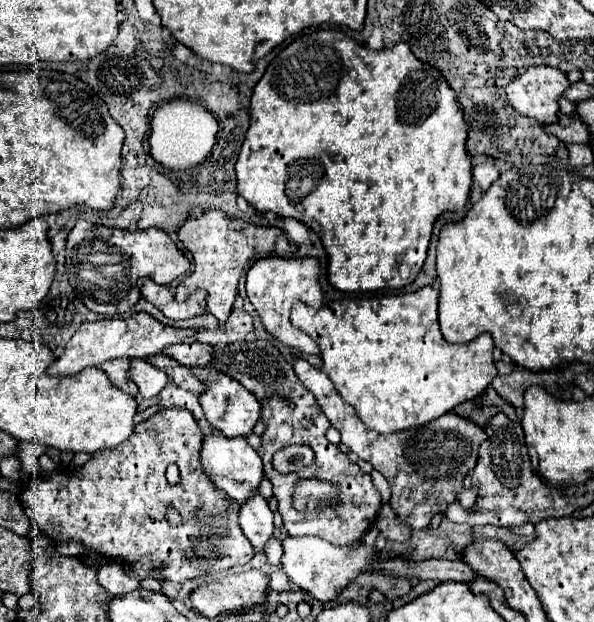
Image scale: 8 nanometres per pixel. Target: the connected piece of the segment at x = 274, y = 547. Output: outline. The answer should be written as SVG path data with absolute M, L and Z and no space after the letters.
M271 538L271 540L269 540L269 544L267 544L267 550L265 550L265 556L267 556L267 562L269 562L269 564L279 566L281 556L283 556L283 546L281 546L281 540Z

